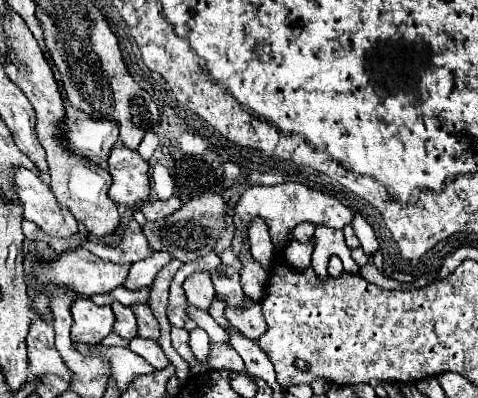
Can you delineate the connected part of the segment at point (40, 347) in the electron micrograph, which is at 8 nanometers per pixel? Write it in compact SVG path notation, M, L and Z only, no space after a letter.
M33 321L27 339L29 367L35 377L57 375L65 381L73 381L73 373L61 359L59 351L53 347L53 325L47 321Z

